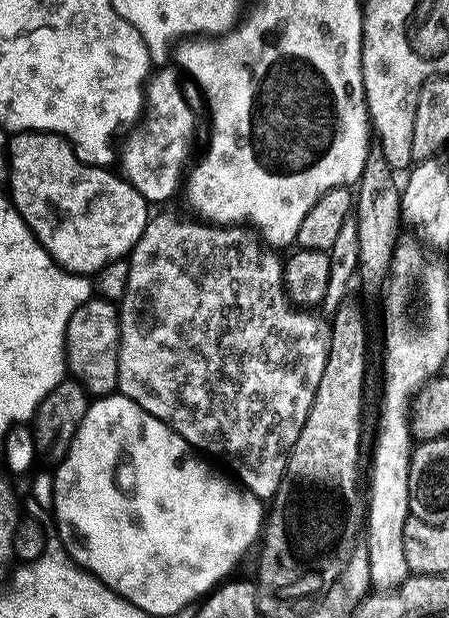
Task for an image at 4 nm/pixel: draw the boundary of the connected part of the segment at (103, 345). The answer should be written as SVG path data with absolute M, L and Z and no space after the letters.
M92 299L81 303L67 324L65 350L70 376L92 398L112 396L119 388L119 310L110 301Z

